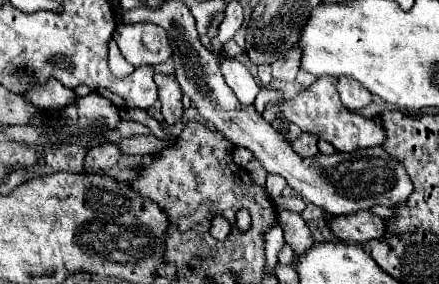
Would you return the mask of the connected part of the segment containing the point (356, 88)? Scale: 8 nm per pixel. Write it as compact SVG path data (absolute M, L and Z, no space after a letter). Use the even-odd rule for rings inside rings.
M339 77L337 91L339 91L341 103L351 111L363 109L371 103L371 93L365 87L361 87L359 81L355 81L351 77Z

